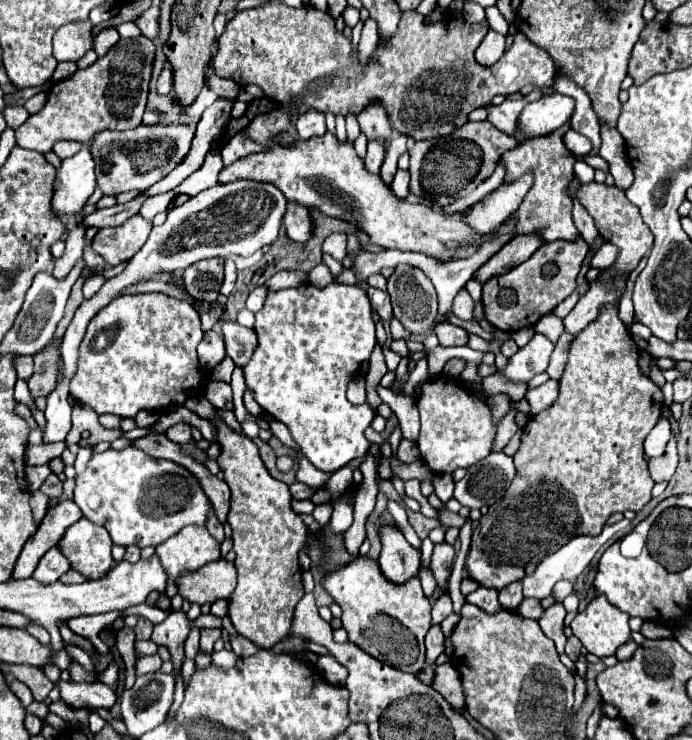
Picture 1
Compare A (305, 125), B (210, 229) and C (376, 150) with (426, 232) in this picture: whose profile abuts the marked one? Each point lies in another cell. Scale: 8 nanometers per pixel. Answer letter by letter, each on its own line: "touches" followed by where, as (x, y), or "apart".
A: touches (312, 138)
B: touches (256, 182)
C: touches (367, 169)

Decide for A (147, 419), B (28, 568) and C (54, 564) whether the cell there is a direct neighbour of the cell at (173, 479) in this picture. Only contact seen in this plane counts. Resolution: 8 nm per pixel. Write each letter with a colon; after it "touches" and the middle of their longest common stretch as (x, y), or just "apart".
A: apart
B: touches (77, 506)
C: apart

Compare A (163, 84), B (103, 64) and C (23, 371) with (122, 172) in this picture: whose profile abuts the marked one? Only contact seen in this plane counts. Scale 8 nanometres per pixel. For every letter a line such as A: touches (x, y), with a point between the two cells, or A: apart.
A: apart
B: touches (113, 129)
C: apart

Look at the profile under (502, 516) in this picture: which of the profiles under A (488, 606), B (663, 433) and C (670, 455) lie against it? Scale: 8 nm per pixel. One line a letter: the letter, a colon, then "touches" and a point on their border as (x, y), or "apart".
A: touches (489, 587)
B: touches (646, 435)
C: touches (649, 472)

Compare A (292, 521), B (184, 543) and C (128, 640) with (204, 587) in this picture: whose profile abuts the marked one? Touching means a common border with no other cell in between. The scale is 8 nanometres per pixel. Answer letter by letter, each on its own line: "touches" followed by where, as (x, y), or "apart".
A: touches (236, 580)
B: touches (196, 568)
C: apart

